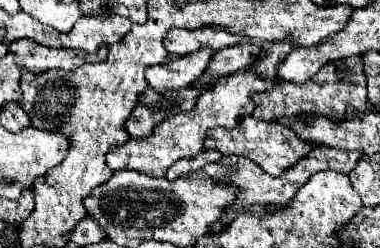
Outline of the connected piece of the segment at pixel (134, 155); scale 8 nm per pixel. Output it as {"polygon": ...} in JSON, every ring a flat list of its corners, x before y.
{"polygon":[[281,41,281,45,263,45,263,57,259,57,259,61,255,61,255,65,251,65,251,69,235,71,229,77,225,77,223,81,219,81,215,87,203,91,203,97,199,97,199,101,195,103,195,109,191,109,187,113,177,113,175,117,167,117,167,121,163,121,163,125,159,125,159,129,155,129,155,133,151,133,151,137,145,137,139,141,127,139,123,145,111,149,111,153,107,153,107,165,113,171,133,169,133,171,145,173,149,177,163,177,165,171,177,159,183,159,183,157,189,159,203,149,203,139,209,129,213,129,213,127,233,129,233,127,237,127,239,117,251,115,255,109,251,95,273,89,279,83,275,69,279,69,283,57,287,57,287,53,291,53,291,51,293,49,291,49,291,45,287,45,287,41]]}

